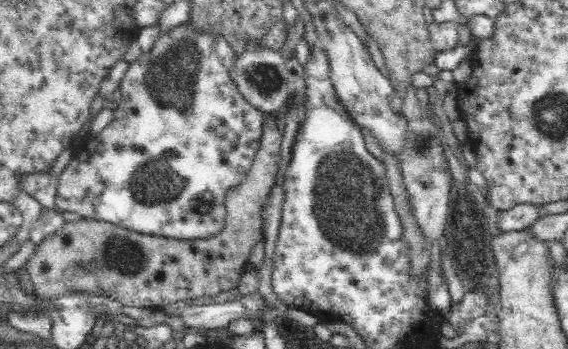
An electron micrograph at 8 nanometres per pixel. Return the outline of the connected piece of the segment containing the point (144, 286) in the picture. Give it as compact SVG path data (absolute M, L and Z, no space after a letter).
M275 121L267 122L267 127L261 139L261 147L255 156L253 165L247 177L233 191L227 191L225 206L227 216L225 229L209 239L192 238L178 240L164 235L153 235L135 231L134 229L113 223L94 222L83 218L80 221L66 222L55 234L47 236L38 245L35 255L29 259L25 267L32 293L43 298L54 298L66 292L71 286L77 288L107 288L117 294L121 302L127 306L147 307L151 310L161 310L165 305L173 305L177 300L199 299L213 297L230 289L238 287L241 270L247 263L252 247L265 242L263 234L263 211L277 185L277 176L282 171L283 141L285 130Z

